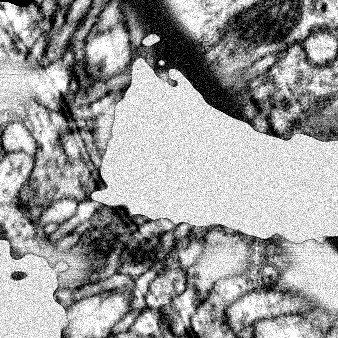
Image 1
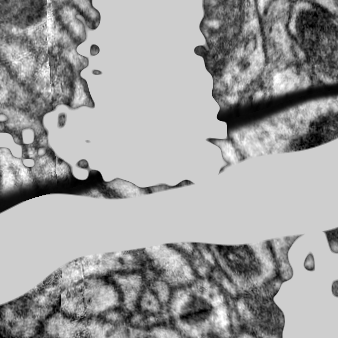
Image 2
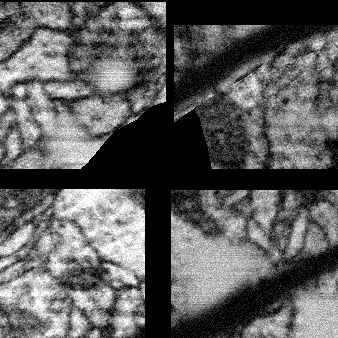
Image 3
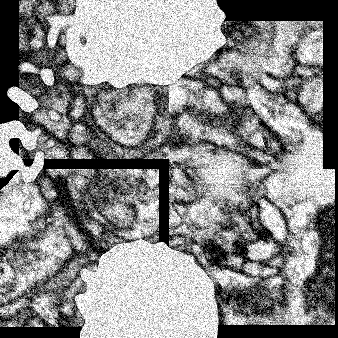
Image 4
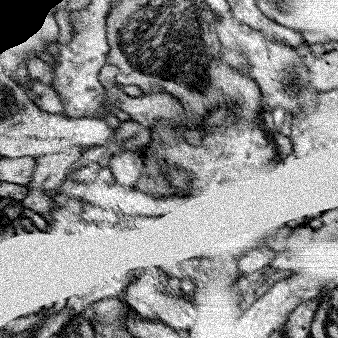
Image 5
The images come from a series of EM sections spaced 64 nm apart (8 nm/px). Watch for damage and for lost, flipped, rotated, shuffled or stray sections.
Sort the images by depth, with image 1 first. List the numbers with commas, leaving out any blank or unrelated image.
1, 4, 3, 2, 5

